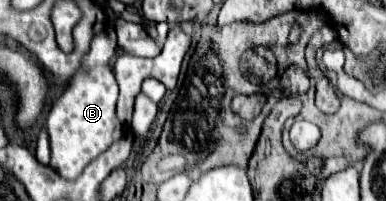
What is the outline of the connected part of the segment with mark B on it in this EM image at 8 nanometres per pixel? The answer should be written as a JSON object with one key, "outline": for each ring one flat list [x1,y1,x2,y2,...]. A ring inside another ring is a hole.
{"outline":[[114,28,95,34,91,48,87,56,81,60,79,70,73,74,67,90,61,94,61,98,53,104,49,116,47,116,47,128,49,128,49,142,51,142,51,168,57,170,65,180,77,180,85,166,93,162,99,154,103,154,115,140,123,136,123,128,119,128,119,118,115,114,117,106,117,84,111,70,111,58,117,52,117,36]]}

